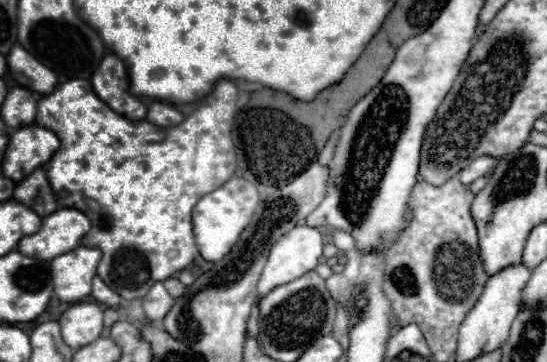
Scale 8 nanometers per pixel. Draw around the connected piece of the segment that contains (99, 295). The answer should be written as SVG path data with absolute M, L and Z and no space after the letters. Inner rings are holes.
M94 277L94 285L92 285L92 297L98 303L104 303L108 307L116 307L120 303L120 295L116 295L100 277Z

